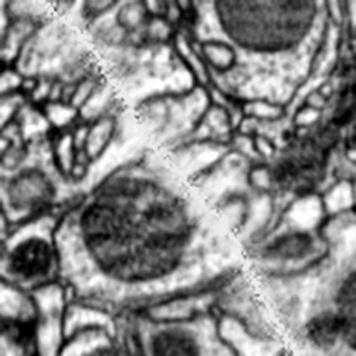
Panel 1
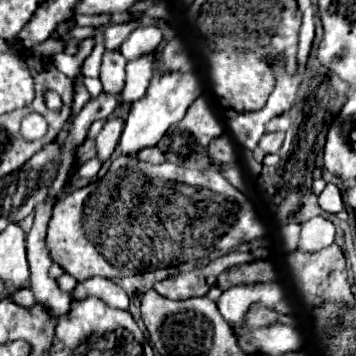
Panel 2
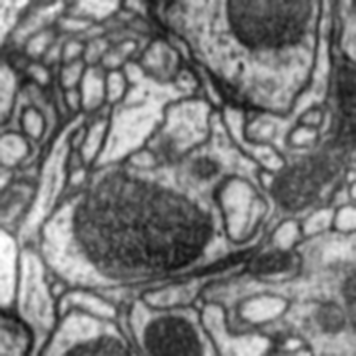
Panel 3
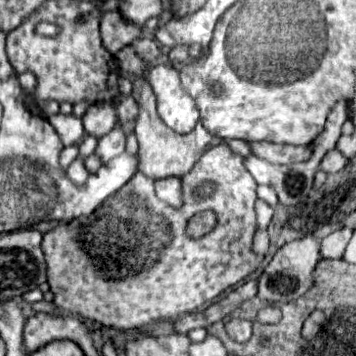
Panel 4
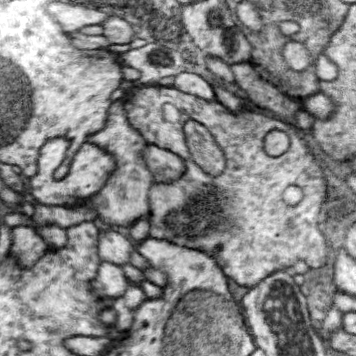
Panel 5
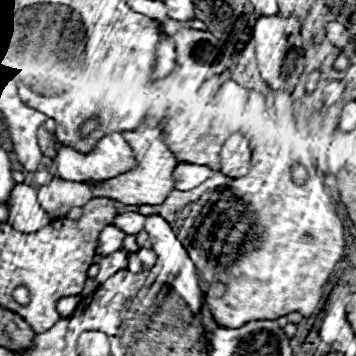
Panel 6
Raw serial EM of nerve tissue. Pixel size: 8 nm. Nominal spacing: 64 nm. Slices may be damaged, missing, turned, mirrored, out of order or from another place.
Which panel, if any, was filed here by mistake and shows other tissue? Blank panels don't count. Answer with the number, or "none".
none

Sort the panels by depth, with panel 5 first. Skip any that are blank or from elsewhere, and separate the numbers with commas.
5, 6, 4, 1, 3, 2

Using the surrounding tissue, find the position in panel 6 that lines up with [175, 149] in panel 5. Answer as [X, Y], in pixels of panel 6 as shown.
[206, 160]

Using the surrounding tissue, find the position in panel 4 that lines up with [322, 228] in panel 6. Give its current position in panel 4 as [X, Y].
[133, 312]

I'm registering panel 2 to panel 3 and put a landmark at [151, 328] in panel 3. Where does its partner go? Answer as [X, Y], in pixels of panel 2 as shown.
[166, 322]

